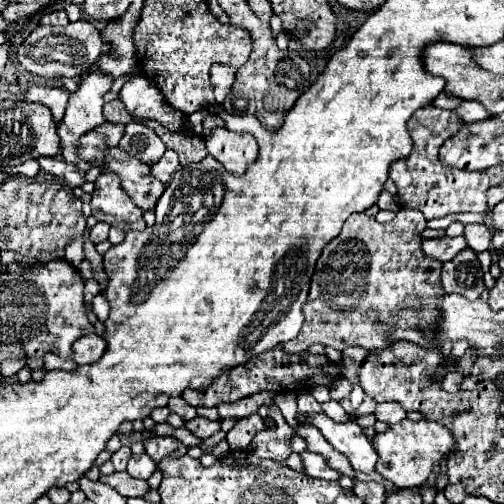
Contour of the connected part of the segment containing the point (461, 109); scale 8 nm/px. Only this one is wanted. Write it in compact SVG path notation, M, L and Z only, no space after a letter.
M464 100L458 108L456 108L456 112L460 114L460 118L464 120L464 122L468 122L468 124L472 124L472 122L482 122L482 120L488 120L492 114L480 104L480 102L476 102L476 100Z

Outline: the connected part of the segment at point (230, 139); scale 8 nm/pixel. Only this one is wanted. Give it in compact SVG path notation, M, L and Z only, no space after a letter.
M214 128L204 140L208 154L214 156L230 174L244 176L258 158L258 144L252 134Z

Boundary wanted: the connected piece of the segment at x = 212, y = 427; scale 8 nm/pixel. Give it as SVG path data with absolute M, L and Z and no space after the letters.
M196 416L194 420L188 420L188 422L186 422L186 428L188 428L194 436L198 436L200 440L204 440L204 438L208 438L208 436L212 436L214 432L220 430L220 420L212 422L212 420L208 420L208 418Z

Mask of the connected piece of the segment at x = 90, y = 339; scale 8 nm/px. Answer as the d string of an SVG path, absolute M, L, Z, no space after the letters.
M86 334L86 336L78 338L72 348L74 348L74 362L76 364L92 364L104 354L106 342L98 334Z

